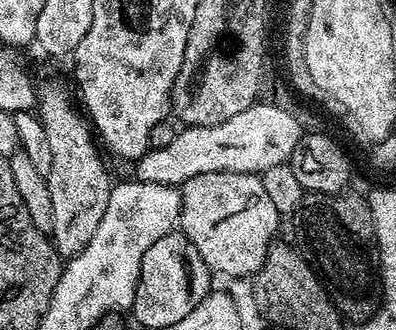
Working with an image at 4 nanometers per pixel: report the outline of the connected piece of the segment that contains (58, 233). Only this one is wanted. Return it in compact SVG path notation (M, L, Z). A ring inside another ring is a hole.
M47 85L44 89L42 86L38 90L37 116L45 127L45 135L49 139L49 152L53 155L53 167L49 167L45 175L53 201L49 236L55 250L63 259L70 259L84 251L86 244L93 238L98 223L105 214L113 186L113 178L111 179L103 166L104 154L93 136L92 126L81 113L79 115L74 110L74 107L66 91L59 85Z

